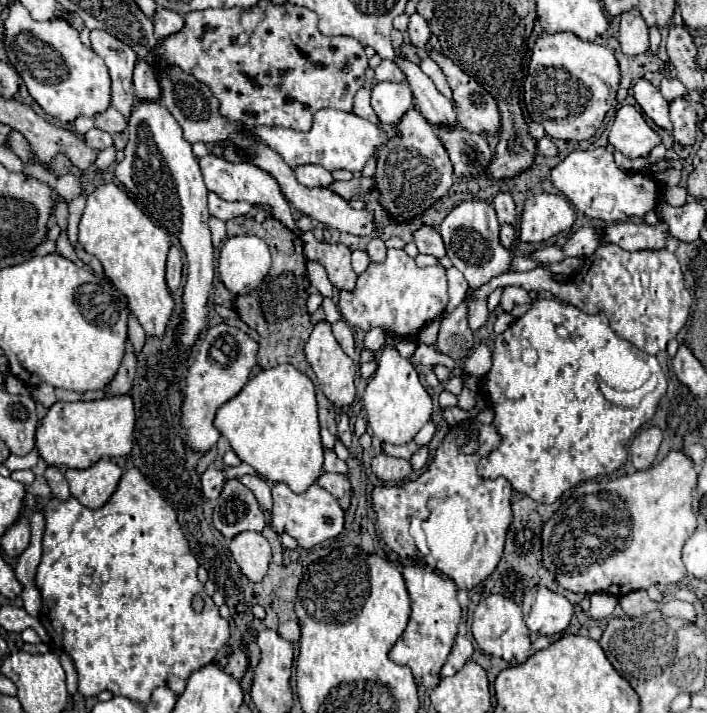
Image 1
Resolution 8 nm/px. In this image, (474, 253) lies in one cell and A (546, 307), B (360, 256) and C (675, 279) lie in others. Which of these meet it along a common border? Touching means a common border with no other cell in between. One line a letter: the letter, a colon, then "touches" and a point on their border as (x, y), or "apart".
A: apart
B: apart
C: touches (490, 279)

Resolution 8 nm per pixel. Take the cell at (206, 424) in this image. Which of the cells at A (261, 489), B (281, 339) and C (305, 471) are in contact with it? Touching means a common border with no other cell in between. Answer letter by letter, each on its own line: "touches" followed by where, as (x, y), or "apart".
A: apart
B: touches (257, 352)
C: touches (222, 404)

